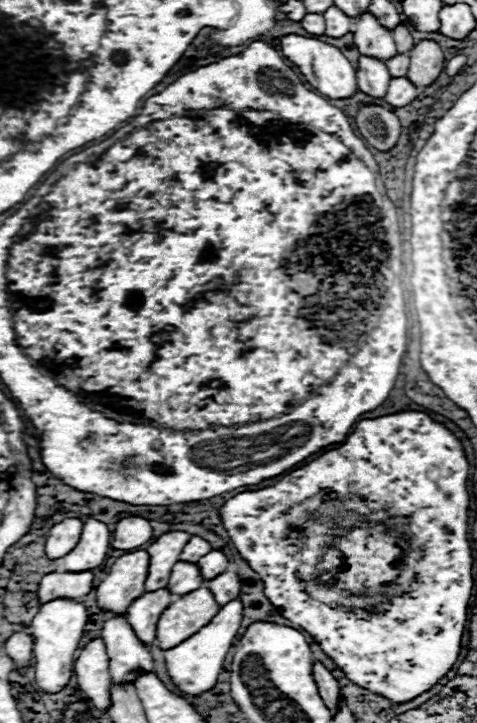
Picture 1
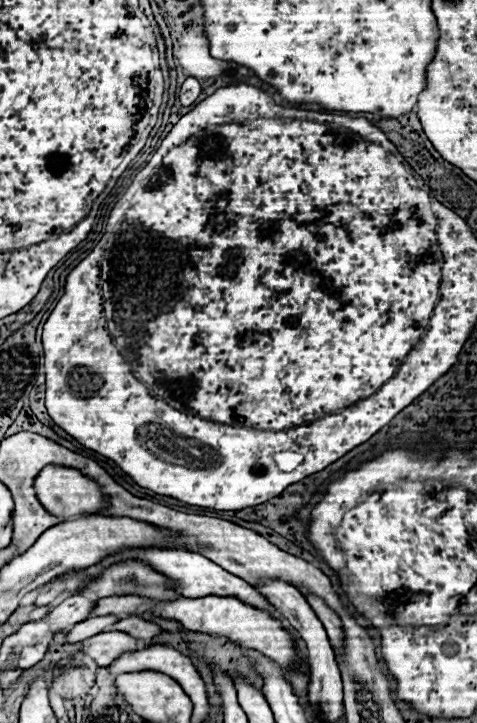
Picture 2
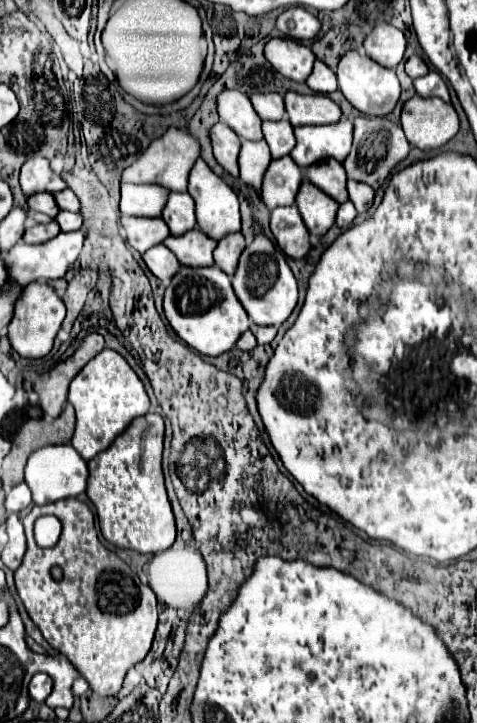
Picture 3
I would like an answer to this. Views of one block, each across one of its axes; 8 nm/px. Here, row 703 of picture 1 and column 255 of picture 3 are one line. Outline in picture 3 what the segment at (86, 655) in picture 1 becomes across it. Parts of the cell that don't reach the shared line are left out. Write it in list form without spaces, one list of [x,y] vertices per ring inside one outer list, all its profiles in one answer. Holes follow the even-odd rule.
[[[276,92],[268,94],[250,94],[252,106],[262,120],[282,120],[284,118],[284,102]]]

